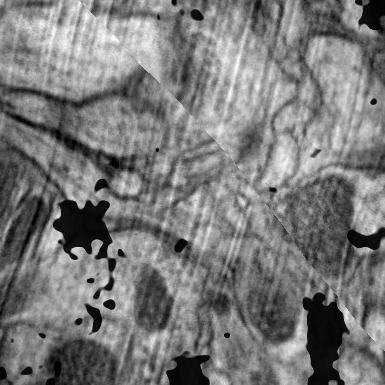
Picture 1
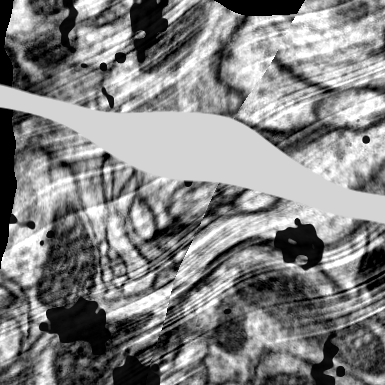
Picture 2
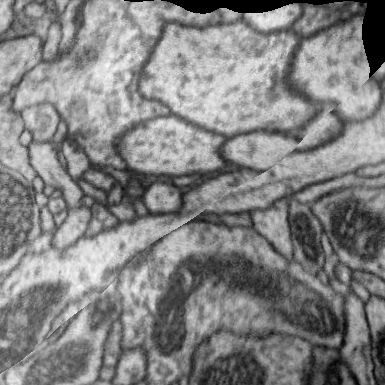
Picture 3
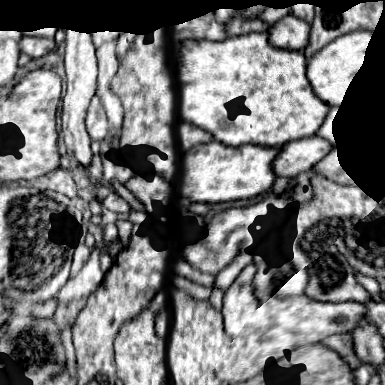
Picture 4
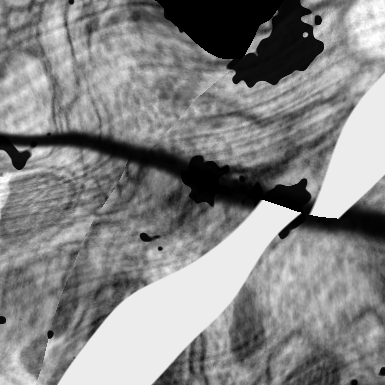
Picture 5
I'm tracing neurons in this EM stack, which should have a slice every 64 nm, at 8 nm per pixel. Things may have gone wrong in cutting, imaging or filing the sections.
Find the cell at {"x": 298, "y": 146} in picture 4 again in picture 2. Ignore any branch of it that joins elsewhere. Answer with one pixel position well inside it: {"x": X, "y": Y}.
{"x": 355, "y": 109}

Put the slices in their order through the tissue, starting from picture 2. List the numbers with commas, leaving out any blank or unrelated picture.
2, 3, 1, 5, 4

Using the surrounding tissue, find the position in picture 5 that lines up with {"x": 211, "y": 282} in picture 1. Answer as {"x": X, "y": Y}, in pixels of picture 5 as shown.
{"x": 139, "y": 262}

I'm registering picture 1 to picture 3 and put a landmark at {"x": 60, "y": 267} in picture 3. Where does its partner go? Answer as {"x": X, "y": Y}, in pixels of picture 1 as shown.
{"x": 236, "y": 245}

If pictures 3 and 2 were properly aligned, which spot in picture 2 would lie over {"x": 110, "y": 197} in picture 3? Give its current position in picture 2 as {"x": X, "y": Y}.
{"x": 177, "y": 255}

